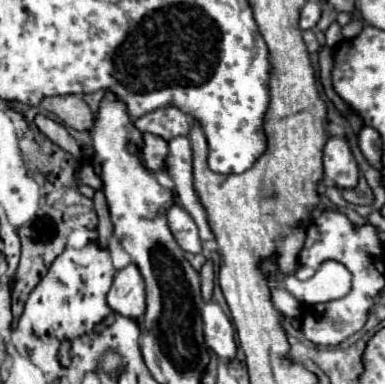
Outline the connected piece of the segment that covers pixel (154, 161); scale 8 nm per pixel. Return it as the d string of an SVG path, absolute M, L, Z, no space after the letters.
M142 133L142 141L142 147L136 149L132 145L132 149L142 157L146 167L150 167L152 171L162 171L162 159L166 159L166 141L152 133Z

